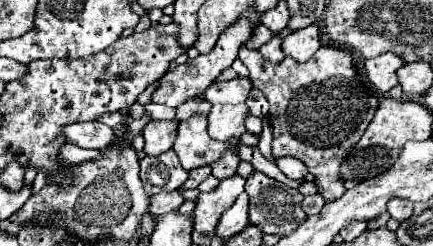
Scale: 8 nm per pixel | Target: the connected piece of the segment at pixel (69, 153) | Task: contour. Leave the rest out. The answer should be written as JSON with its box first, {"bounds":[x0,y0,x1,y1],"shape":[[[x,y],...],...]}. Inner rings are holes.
{"bounds":[59,142,103,164],"shape":[[[65,142],[63,148],[59,150],[59,160],[65,162],[65,164],[81,164],[85,160],[93,160],[93,158],[99,158],[103,152],[101,150],[83,150],[79,146],[73,146],[71,142]]]}

